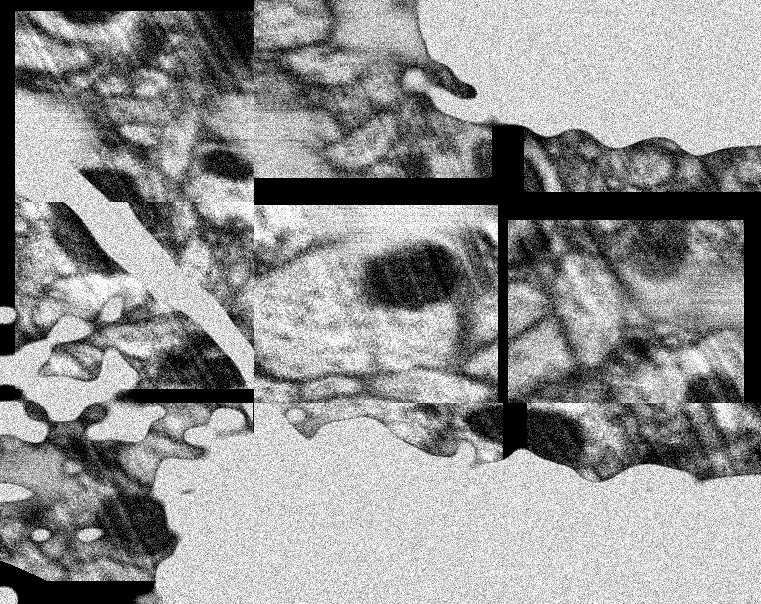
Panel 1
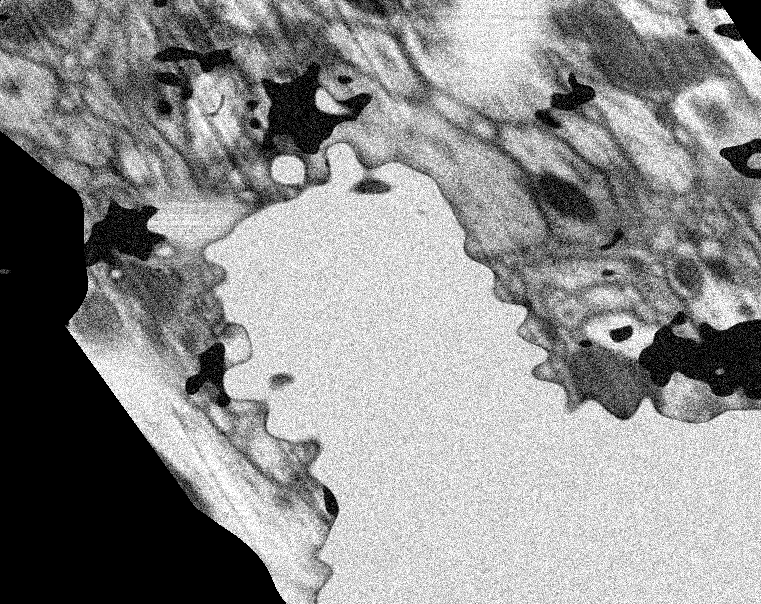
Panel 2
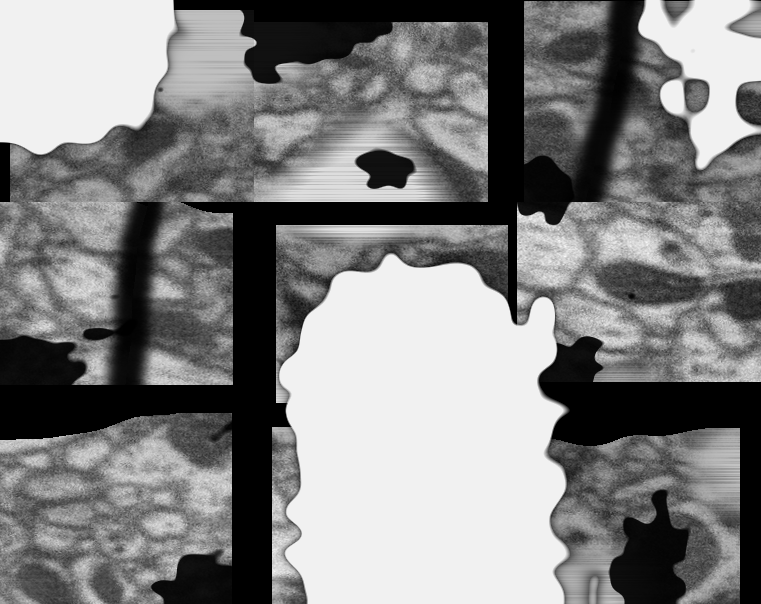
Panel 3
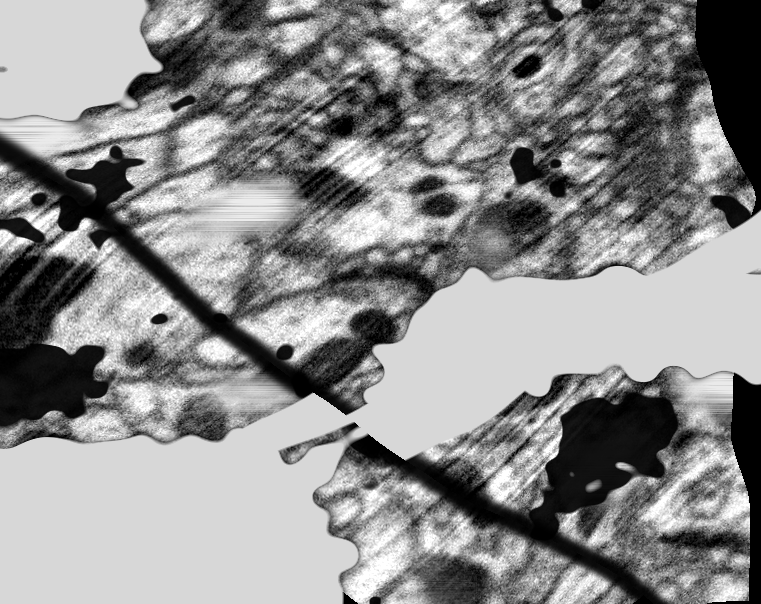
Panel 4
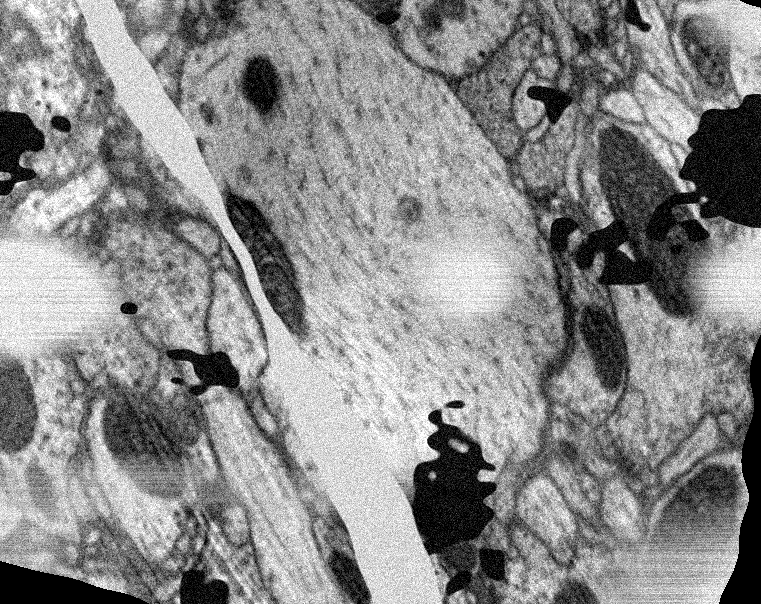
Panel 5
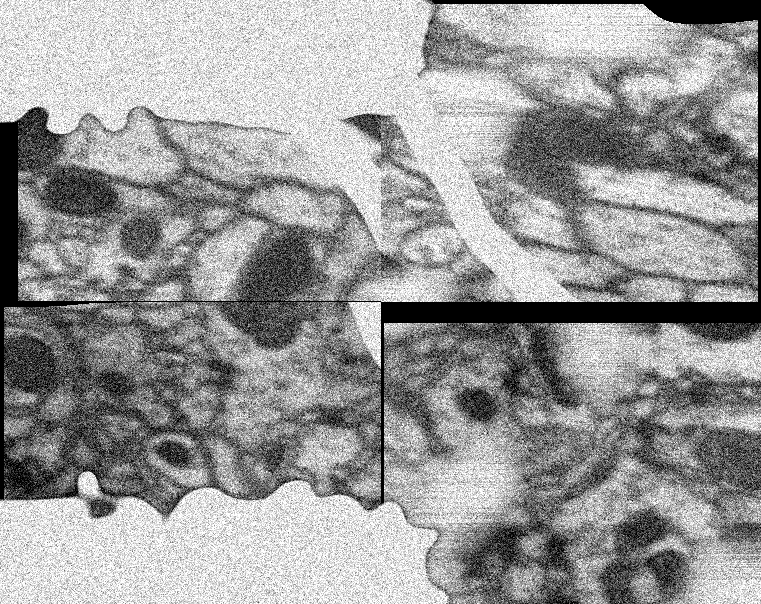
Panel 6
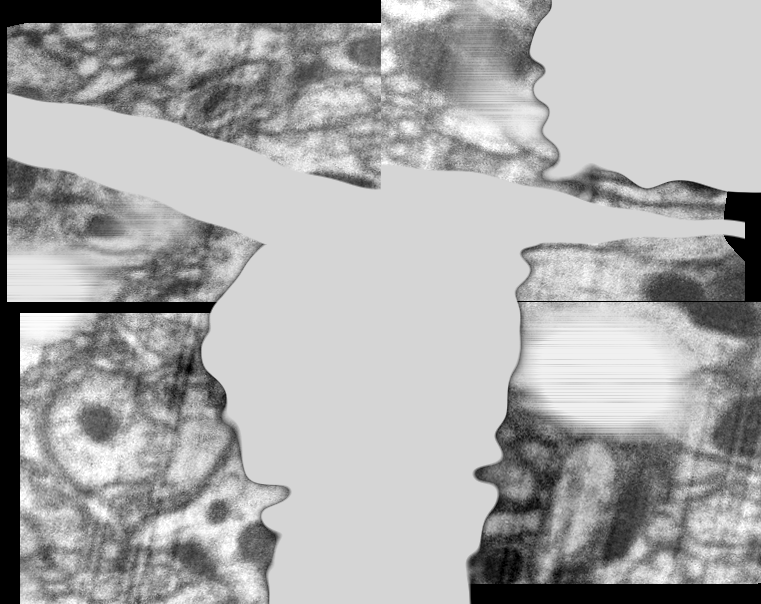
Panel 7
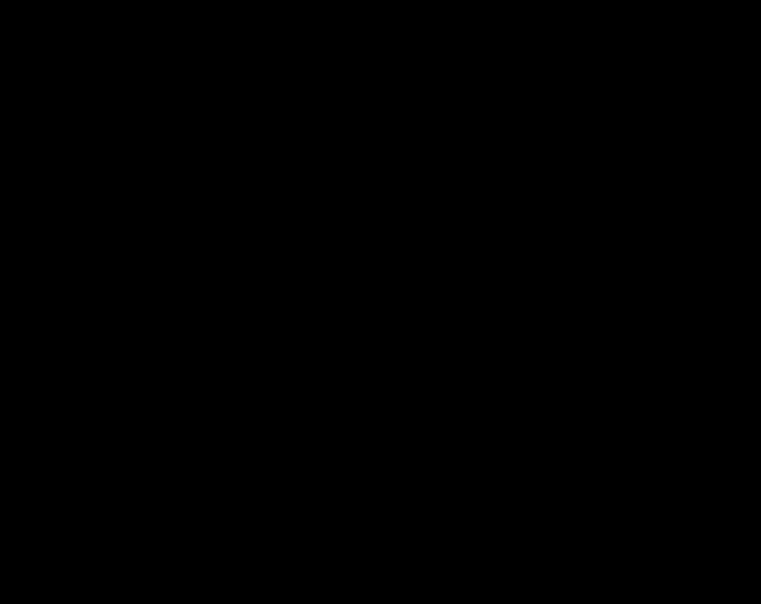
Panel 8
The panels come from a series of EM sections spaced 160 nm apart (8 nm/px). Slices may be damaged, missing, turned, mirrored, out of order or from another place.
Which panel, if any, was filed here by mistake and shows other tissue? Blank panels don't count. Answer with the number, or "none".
5

